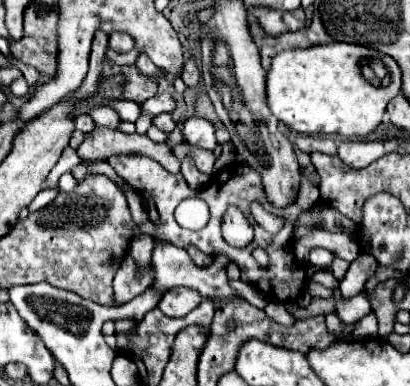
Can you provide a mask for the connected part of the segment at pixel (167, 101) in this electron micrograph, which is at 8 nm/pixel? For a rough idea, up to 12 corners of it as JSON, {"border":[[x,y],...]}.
{"border":[[169,94],[153,96],[141,104],[141,112],[175,110],[175,100]]}

